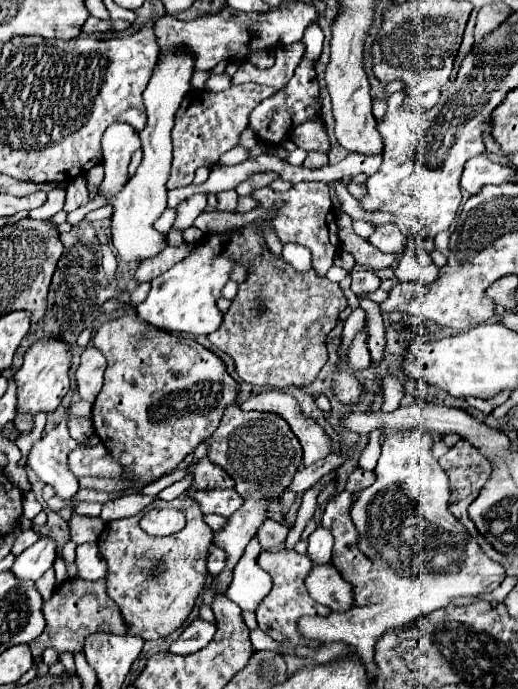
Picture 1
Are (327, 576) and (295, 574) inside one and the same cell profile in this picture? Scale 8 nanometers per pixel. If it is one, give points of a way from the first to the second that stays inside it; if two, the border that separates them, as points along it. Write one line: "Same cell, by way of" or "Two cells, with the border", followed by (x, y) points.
Two cells, with the border (313, 566), (308, 578), (305, 580), (308, 593), (316, 603), (328, 607), (331, 612)

